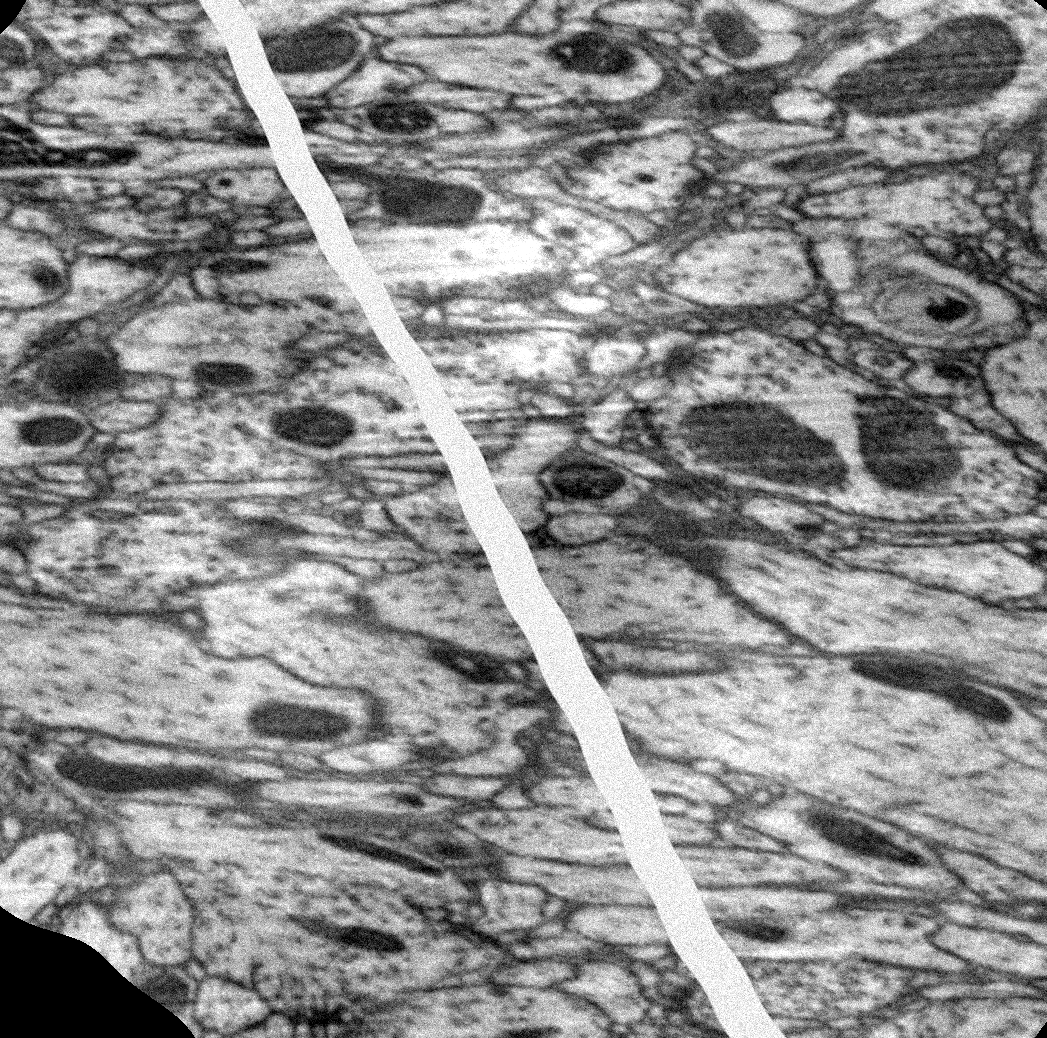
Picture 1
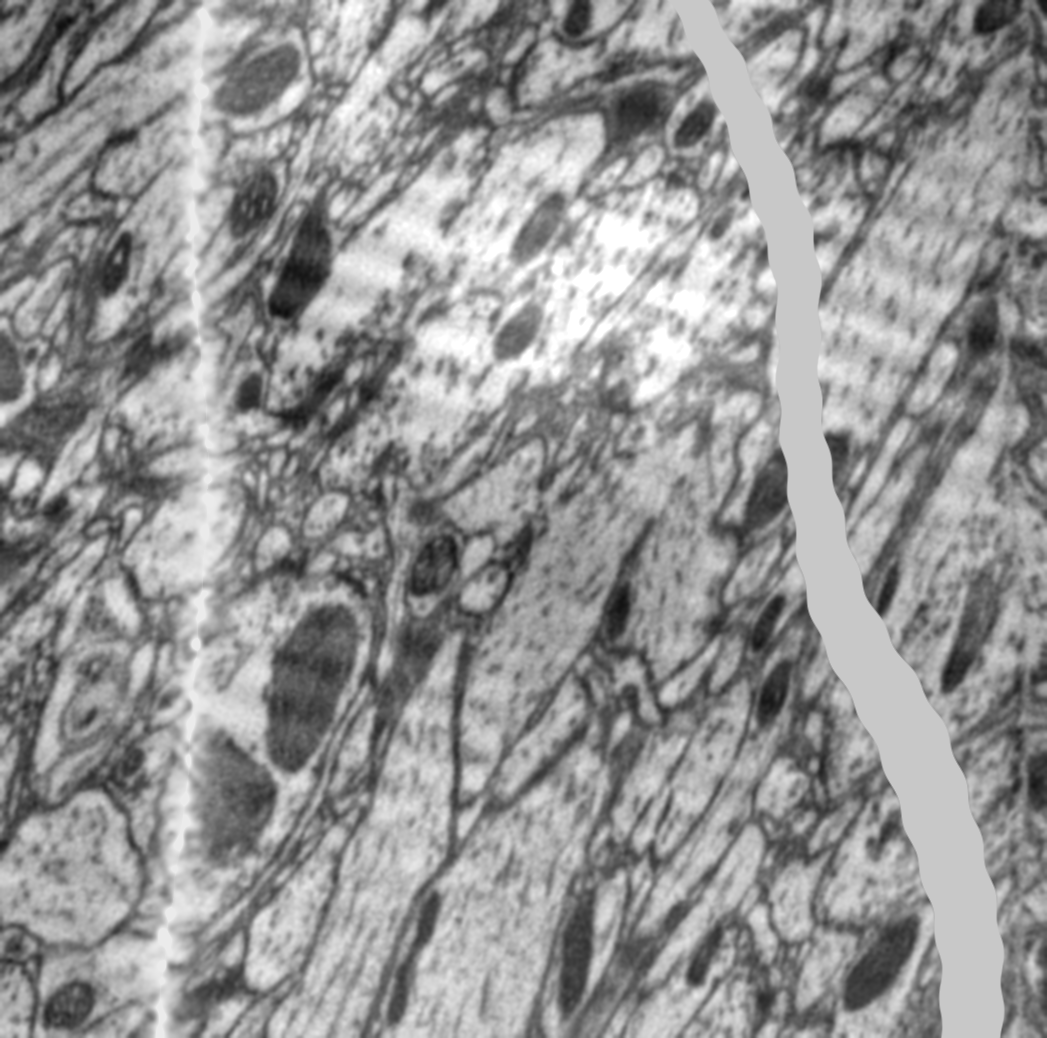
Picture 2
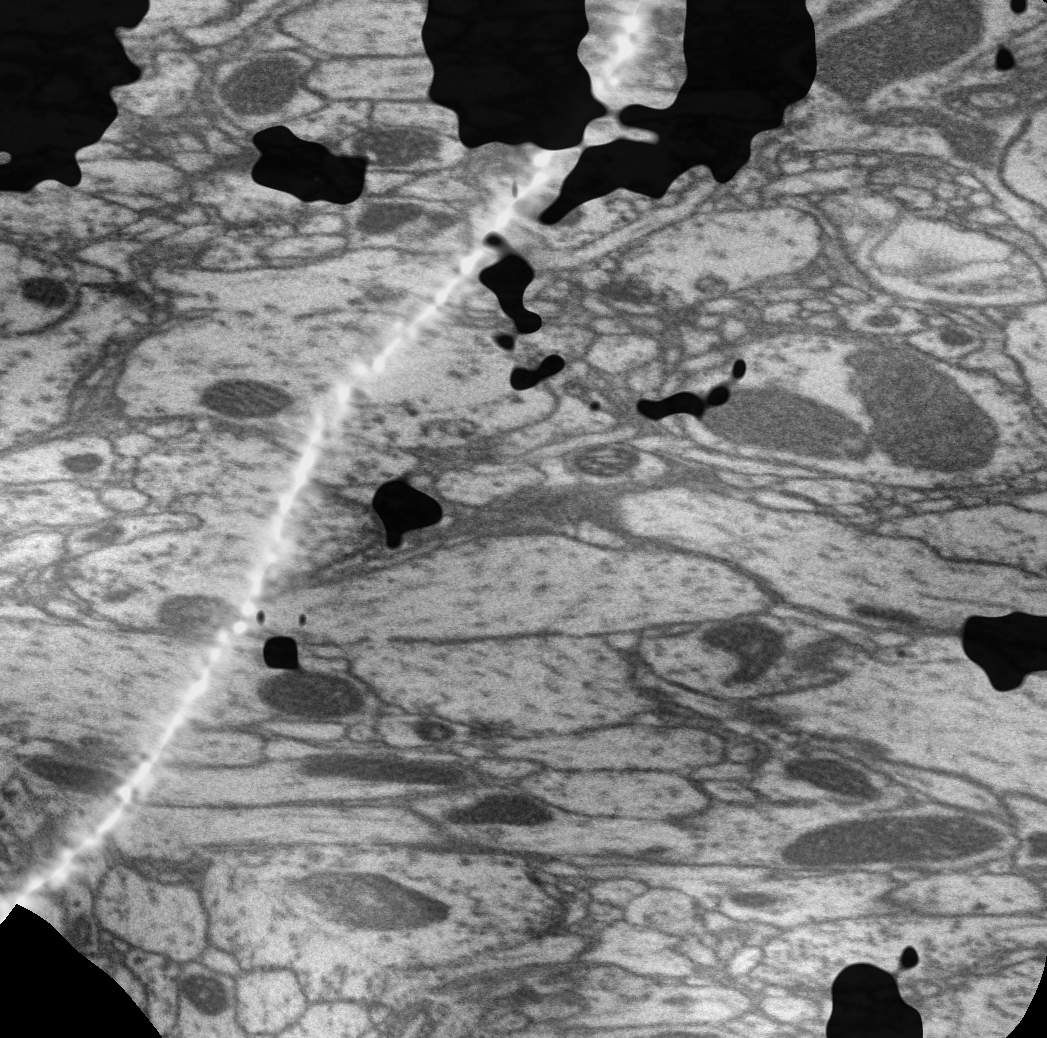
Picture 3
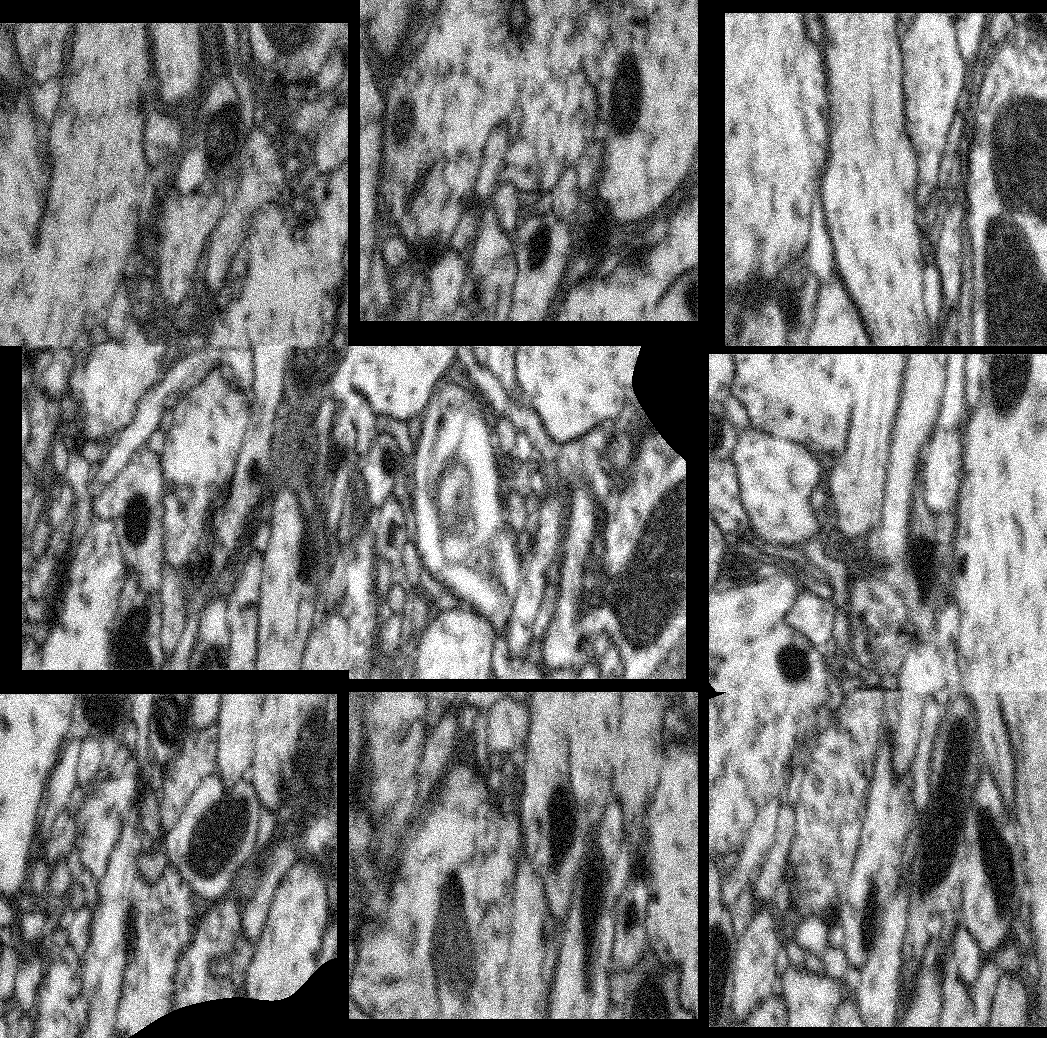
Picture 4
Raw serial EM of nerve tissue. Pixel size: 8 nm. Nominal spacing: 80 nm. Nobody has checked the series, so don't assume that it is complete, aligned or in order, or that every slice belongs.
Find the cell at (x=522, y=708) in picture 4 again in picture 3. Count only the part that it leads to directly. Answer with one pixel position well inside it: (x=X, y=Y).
(x=617, y=891)

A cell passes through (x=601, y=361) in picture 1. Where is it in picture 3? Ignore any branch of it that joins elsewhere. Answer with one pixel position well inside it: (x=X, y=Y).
(x=612, y=353)

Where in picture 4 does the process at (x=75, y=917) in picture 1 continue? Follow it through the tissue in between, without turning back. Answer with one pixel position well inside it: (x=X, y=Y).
(x=714, y=483)

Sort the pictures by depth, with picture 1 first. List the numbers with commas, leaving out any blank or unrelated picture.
1, 2, 4, 3

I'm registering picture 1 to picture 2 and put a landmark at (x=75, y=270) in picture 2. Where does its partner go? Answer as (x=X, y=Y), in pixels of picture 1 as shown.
(x=608, y=24)

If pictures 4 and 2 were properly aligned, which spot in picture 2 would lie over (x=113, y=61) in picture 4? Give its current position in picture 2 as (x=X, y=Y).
(x=501, y=684)

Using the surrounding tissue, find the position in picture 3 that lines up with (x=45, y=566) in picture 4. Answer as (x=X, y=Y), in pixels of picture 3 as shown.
(x=488, y=299)

